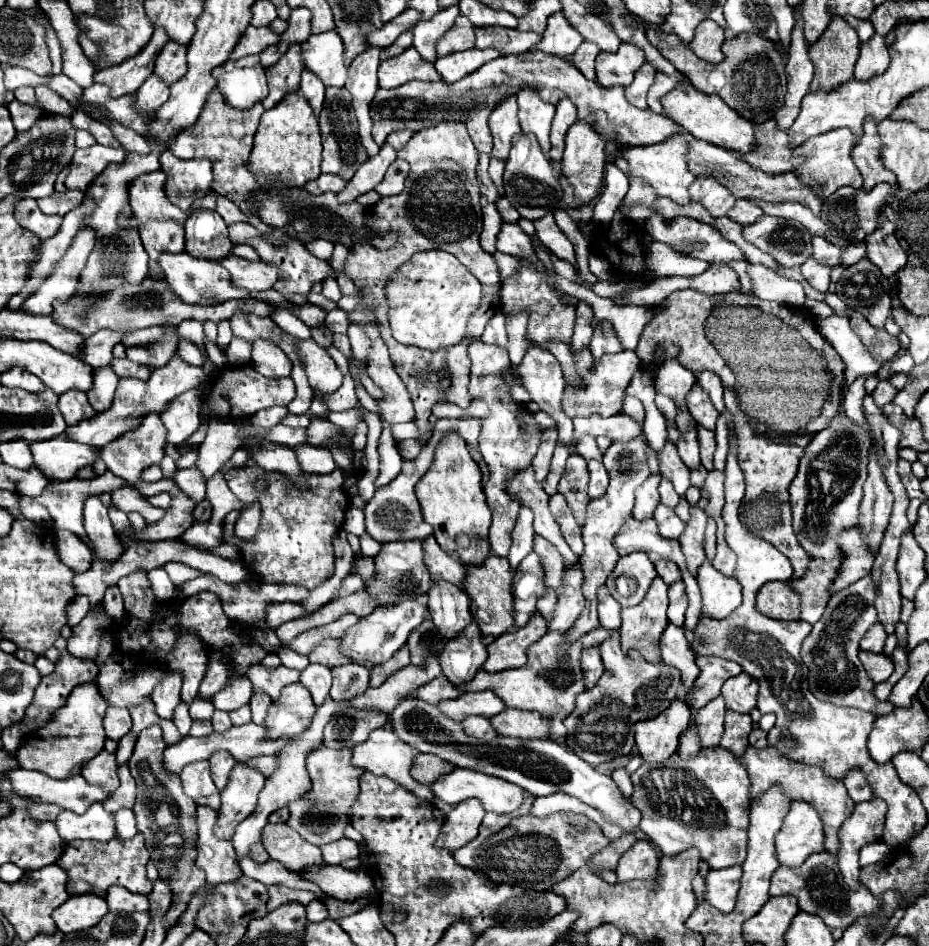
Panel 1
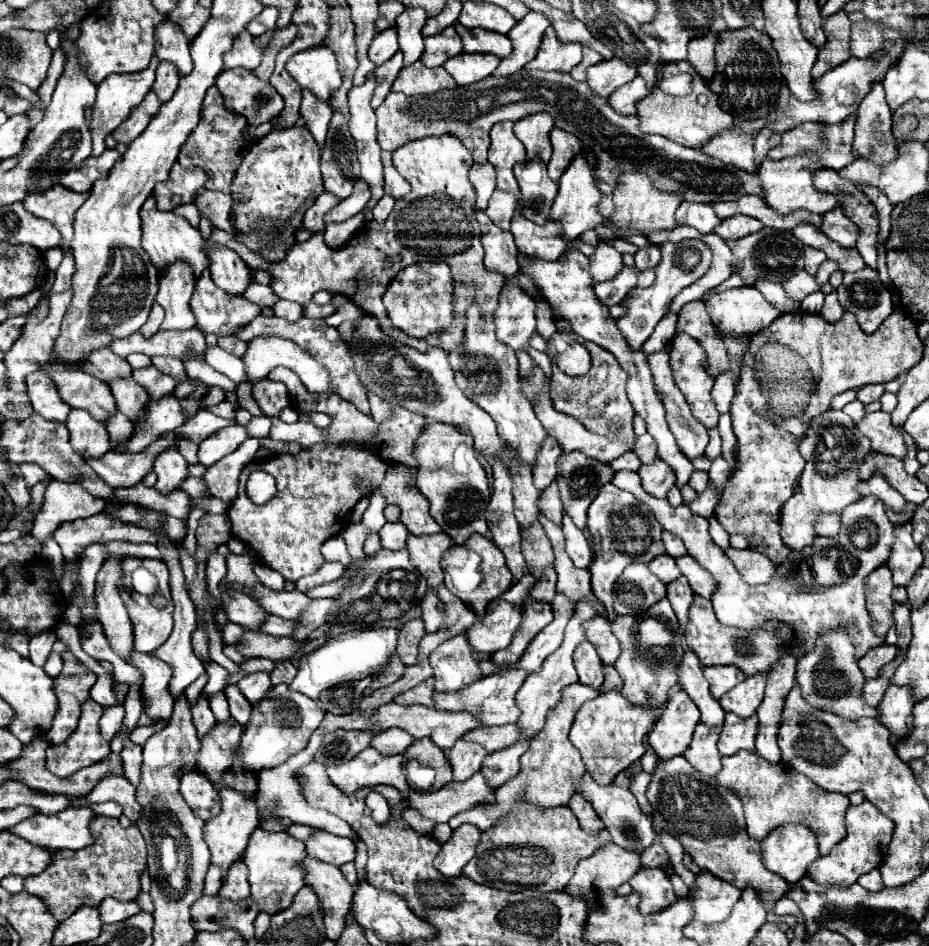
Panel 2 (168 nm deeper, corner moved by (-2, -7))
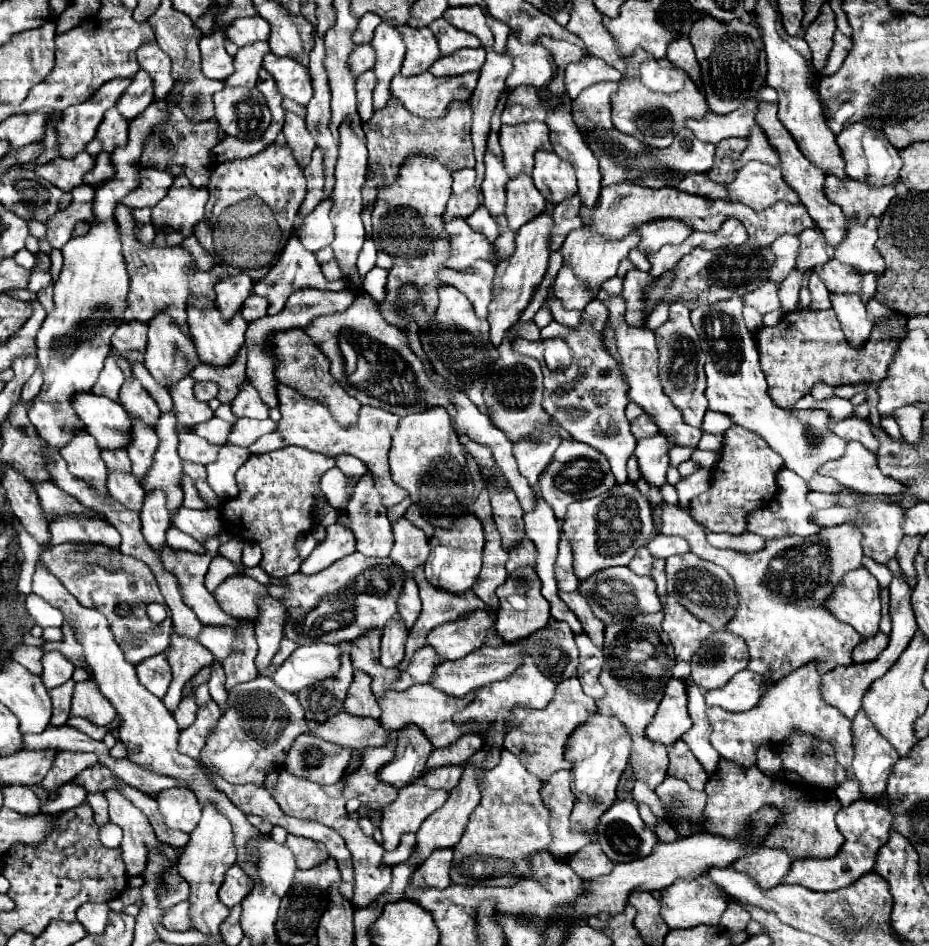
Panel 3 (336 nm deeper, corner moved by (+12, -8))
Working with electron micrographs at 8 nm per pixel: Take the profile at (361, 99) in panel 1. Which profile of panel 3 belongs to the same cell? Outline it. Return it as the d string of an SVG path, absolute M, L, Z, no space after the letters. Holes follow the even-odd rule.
M344 121L340 125L340 157L336 163L336 185L332 191L334 209L330 211L330 219L332 219L334 231L336 231L336 237L332 241L332 249L334 249L336 261L342 267L348 283L358 281L356 257L362 249L364 239L366 239L364 223L362 223L362 185L366 181L366 163L368 163L368 151L366 151L364 141L354 133L350 121Z

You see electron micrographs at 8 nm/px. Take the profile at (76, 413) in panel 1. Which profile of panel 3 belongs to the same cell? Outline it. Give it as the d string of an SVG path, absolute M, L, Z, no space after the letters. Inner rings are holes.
M84 429L74 433L74 437L60 449L62 459L68 463L68 471L106 493L106 463L100 457L100 447L94 437Z

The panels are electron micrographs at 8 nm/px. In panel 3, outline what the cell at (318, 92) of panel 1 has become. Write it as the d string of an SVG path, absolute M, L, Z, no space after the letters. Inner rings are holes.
M286 111L286 123L282 133L286 135L286 143L294 151L298 163L306 167L310 163L312 149L316 147L314 137L310 137L310 131L306 129L306 119L294 111Z

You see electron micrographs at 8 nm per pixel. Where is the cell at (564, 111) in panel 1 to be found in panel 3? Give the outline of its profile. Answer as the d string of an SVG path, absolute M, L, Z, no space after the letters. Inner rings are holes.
M538 149L532 179L546 201L554 205L576 193L576 175L572 165L548 149Z

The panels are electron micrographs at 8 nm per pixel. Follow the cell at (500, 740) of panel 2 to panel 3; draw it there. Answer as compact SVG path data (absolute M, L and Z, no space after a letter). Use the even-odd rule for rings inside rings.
M466 733L460 739L456 739L454 743L450 743L448 747L442 749L434 749L428 763L426 763L426 771L442 767L442 765L462 765L466 763L478 749L482 749L484 739L478 733Z

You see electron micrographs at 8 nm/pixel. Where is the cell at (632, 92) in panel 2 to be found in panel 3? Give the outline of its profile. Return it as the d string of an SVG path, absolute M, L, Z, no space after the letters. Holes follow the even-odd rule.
M598 83L588 89L584 89L574 101L572 101L572 115L576 125L580 125L582 131L586 129L610 129L612 127L612 111L610 111L610 97L618 91L620 83Z

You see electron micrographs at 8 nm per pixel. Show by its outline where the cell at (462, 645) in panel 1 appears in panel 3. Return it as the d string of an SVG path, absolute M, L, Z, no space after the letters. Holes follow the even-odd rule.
M432 645L418 649L414 657L410 659L410 667L394 683L394 691L406 691L408 687L418 685L418 683L430 683L438 663L440 659L438 659L438 653L434 653Z

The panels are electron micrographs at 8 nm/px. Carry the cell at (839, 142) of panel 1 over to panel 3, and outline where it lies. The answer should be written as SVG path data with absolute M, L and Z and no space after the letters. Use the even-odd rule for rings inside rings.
M758 161L746 163L738 171L736 179L728 183L728 191L730 191L730 197L728 197L730 201L750 205L756 211L768 209L778 201L792 203L792 205L800 203L794 189L786 185L782 177L782 169L770 167Z

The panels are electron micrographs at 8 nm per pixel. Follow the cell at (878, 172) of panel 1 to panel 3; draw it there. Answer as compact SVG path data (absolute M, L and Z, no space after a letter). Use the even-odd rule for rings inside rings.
M868 217L866 221L848 221L848 237L834 251L834 257L860 271L870 271L878 275L884 271L884 261L874 247L878 239L878 223L872 221L878 219Z

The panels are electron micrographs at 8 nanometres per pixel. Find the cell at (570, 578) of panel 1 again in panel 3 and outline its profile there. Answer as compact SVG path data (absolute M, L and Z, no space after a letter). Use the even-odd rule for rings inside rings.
M522 641L522 643L512 643L512 645L504 645L504 647L482 647L482 649L474 649L474 653L462 657L462 659L456 659L456 661L442 661L436 669L436 675L434 675L434 681L432 685L438 687L440 691L448 693L448 695L456 695L456 697L462 697L470 691L474 691L476 687L484 687L492 681L502 681L506 677L510 677L522 663L524 659L530 655L528 651L528 645Z

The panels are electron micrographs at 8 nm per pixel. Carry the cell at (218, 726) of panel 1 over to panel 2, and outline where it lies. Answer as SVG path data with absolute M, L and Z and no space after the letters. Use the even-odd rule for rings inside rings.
M216 692L216 696L212 694L210 708L212 708L216 720L228 720L228 716L230 716L230 712L228 712L228 702L226 702L226 696L224 696L222 692Z

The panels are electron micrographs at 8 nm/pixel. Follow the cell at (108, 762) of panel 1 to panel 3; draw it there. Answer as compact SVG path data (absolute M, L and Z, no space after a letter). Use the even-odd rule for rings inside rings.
M108 789L104 791L104 797L110 803L110 821L116 823L124 831L124 839L120 847L122 847L122 857L126 863L128 877L144 873L148 847L160 849L172 861L178 859L178 849L160 843L146 815L138 807L134 807L120 791Z

